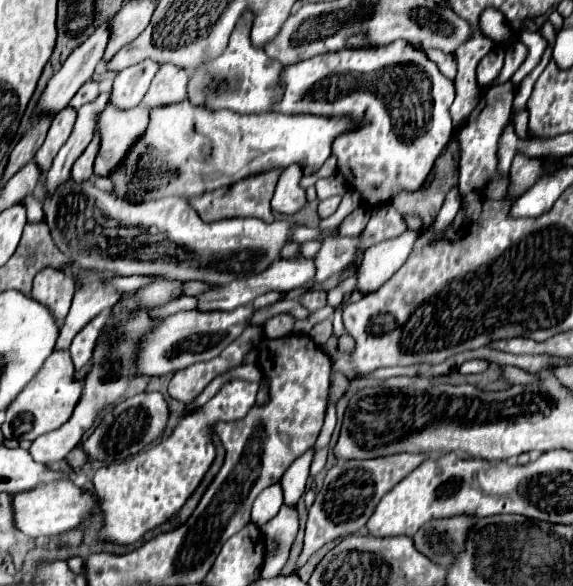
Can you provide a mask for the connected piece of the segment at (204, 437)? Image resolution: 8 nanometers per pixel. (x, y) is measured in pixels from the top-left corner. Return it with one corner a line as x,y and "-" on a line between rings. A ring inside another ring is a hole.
234,379
226,383
216,393
216,397
212,397
204,407
200,407
200,411
194,411
184,417
184,421
174,429
174,433
150,451
100,467
92,479
96,493
102,497
102,511
106,513
100,537
106,541
128,545
138,541
148,529
170,519
198,487
216,457
210,439
212,425
216,421
242,419
256,403
256,393
256,383

